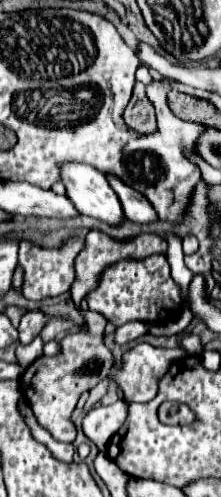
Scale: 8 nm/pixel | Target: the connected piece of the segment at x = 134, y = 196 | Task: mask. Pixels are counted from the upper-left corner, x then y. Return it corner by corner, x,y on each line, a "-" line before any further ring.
108,178
110,186
116,190
122,210
126,214
128,220
144,226
144,224
152,224
158,220
152,204
136,190
132,190
130,186
124,186
124,182
120,182
120,178

